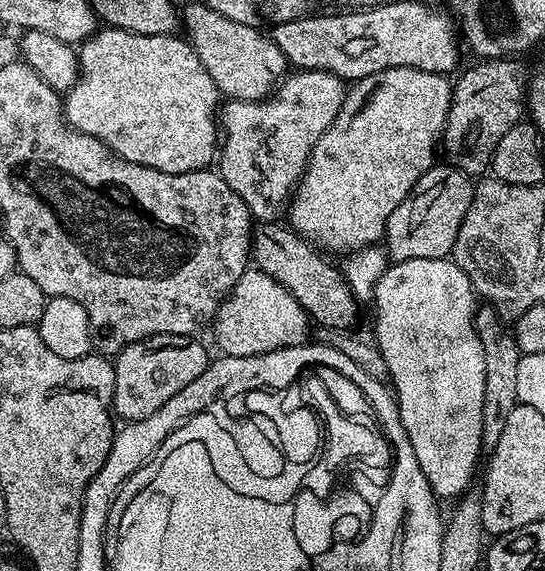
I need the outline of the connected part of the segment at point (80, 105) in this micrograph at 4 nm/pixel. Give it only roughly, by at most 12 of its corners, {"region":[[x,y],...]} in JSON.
{"region":[[98,29],[65,121],[182,174],[219,154],[219,91],[177,34]]}

